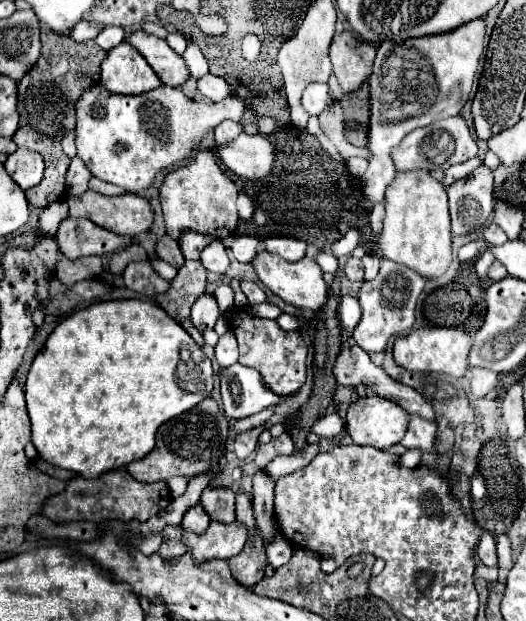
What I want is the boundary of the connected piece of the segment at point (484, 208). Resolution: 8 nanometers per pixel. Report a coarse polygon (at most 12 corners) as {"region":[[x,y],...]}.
{"region":[[479,165],[449,191],[453,235],[485,225],[493,173]]}

